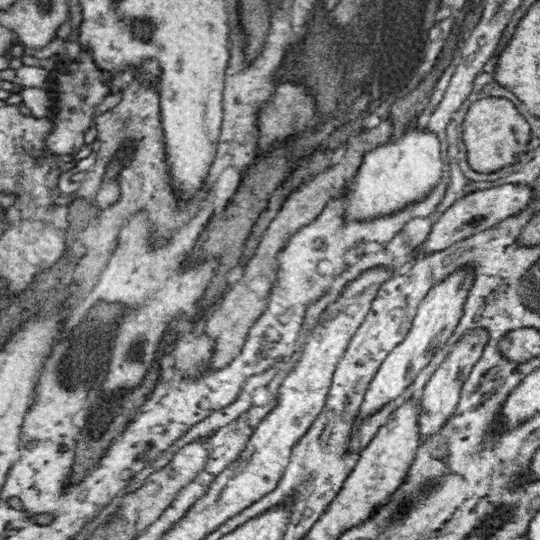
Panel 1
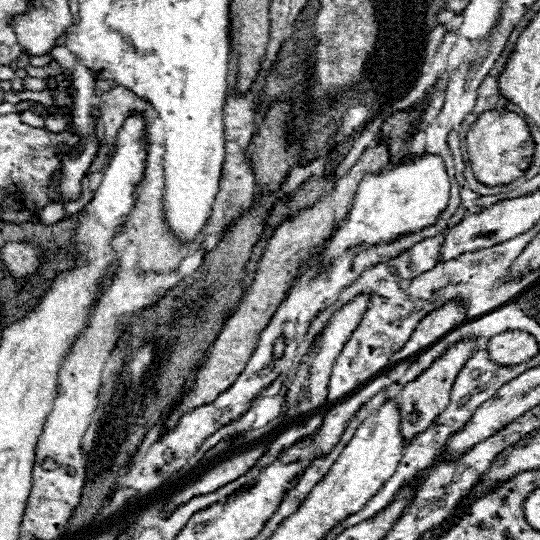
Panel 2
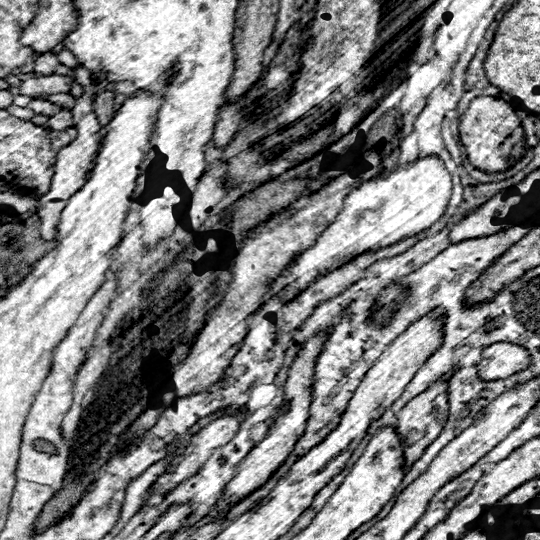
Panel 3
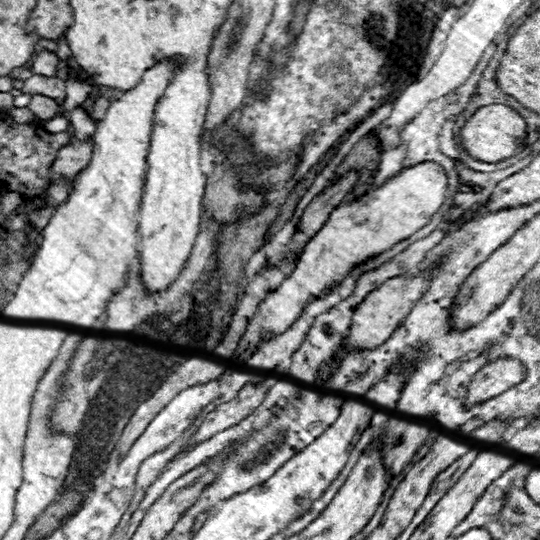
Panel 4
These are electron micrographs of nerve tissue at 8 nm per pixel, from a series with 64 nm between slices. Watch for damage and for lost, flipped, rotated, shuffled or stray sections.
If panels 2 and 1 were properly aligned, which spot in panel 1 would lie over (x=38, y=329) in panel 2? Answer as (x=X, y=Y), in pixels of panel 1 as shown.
(x=39, y=324)

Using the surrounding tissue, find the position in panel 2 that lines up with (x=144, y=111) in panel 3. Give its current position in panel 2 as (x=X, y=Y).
(x=144, y=119)

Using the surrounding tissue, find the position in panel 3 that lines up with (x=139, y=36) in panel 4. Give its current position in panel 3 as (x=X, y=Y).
(x=154, y=30)

